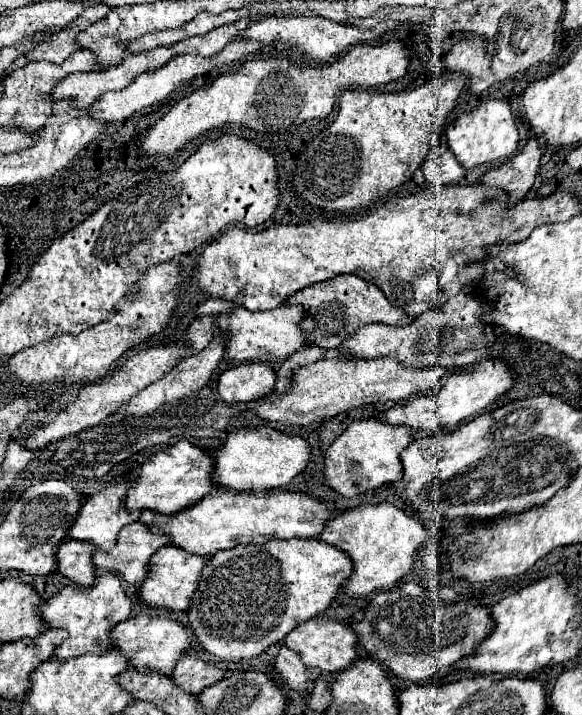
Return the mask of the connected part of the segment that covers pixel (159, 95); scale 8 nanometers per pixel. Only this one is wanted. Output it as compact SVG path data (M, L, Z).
M237 39L237 41L229 43L221 53L217 53L217 55L213 55L213 57L197 57L197 55L173 57L167 65L141 73L127 89L117 91L117 93L105 93L99 101L95 101L95 103L89 107L89 111L91 111L93 117L97 117L99 121L123 121L123 119L127 119L131 113L141 111L141 109L145 109L145 107L151 107L153 103L159 103L159 101L163 101L165 97L169 97L169 93L173 93L173 91L179 87L179 83L189 83L191 79L195 79L195 75L209 73L213 67L219 67L219 65L223 65L223 63L231 63L231 61L235 61L235 59L243 59L243 57L247 57L247 55L259 51L259 49L261 49L261 45L257 45L255 41Z

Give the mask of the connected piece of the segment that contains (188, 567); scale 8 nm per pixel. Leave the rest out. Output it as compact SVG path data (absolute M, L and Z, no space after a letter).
M167 545L161 547L151 561L151 571L149 577L143 581L141 585L141 599L147 605L153 607L165 607L165 609L173 609L173 611L187 611L193 593L197 591L197 583L201 581L201 569L209 563L209 557L197 557L193 553L187 553L185 549Z

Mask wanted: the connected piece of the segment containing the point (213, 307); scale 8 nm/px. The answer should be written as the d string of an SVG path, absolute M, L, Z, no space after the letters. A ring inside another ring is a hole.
M209 299L209 301L205 301L205 303L201 303L201 305L197 307L195 317L203 317L203 315L217 315L219 309L233 309L233 305L235 305L235 303L231 303L231 301Z

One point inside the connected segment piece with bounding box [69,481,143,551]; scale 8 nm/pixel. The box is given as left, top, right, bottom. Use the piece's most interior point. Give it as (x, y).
(104, 514)

